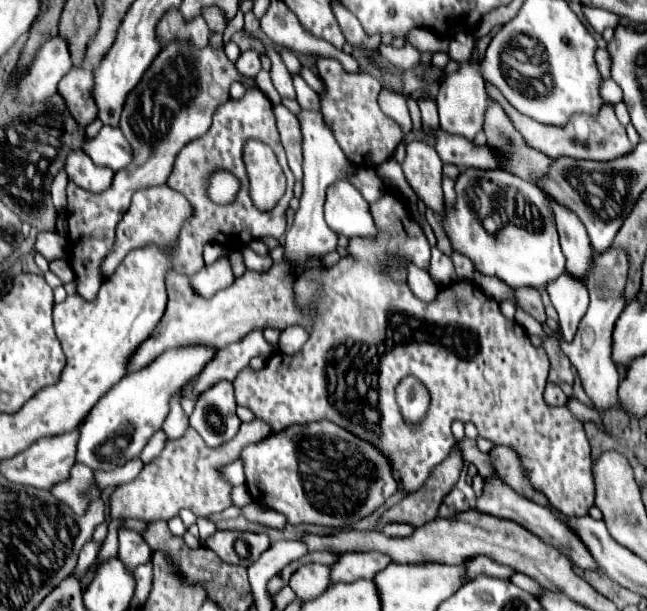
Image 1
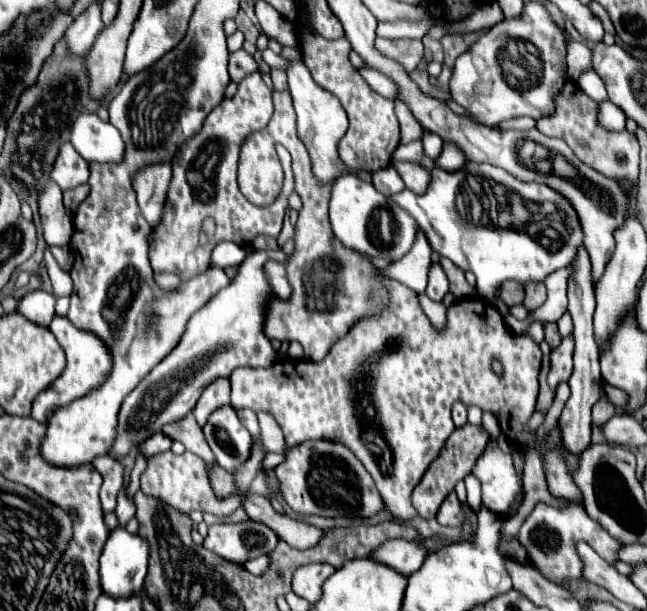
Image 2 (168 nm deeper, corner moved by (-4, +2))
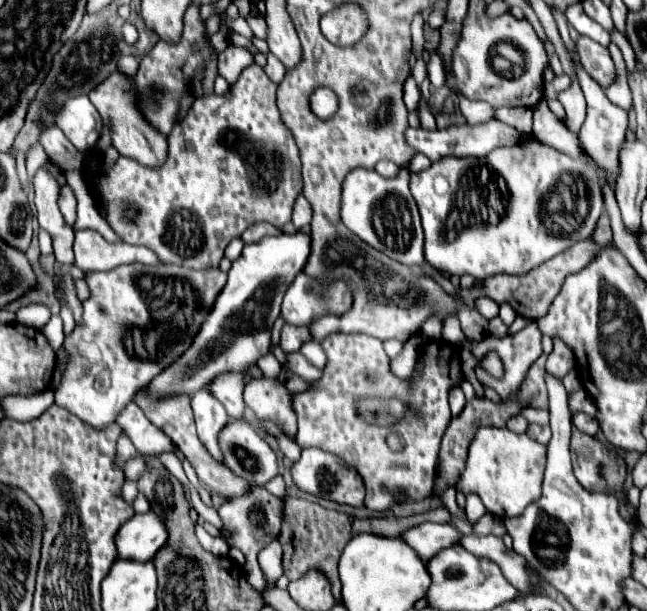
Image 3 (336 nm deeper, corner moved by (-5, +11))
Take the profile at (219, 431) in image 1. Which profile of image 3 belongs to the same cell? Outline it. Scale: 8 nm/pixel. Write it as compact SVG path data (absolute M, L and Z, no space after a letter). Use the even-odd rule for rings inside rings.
M244 419L228 421L218 433L218 445L220 445L222 457L224 457L224 463L228 465L228 469L238 473L240 477L246 477L254 485L262 487L268 479L278 475L276 453L268 447L268 443L256 433L256 429L248 421L244 421Z

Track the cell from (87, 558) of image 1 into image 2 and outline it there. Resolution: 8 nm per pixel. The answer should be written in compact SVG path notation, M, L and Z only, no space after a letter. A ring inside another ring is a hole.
M125 488L119 492L115 512L117 512L117 516L119 516L119 526L121 526L121 528L125 526L125 522L127 522L129 518L133 518L133 516L135 516L135 504L133 504L133 502L131 502L131 498L127 496Z

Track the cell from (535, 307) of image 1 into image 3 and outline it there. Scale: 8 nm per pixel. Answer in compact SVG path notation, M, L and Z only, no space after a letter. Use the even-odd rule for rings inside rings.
M552 337L552 341L554 341L554 349L548 355L546 371L554 373L556 377L564 377L574 367L574 357L572 357L572 351L568 349L568 345L560 337Z

